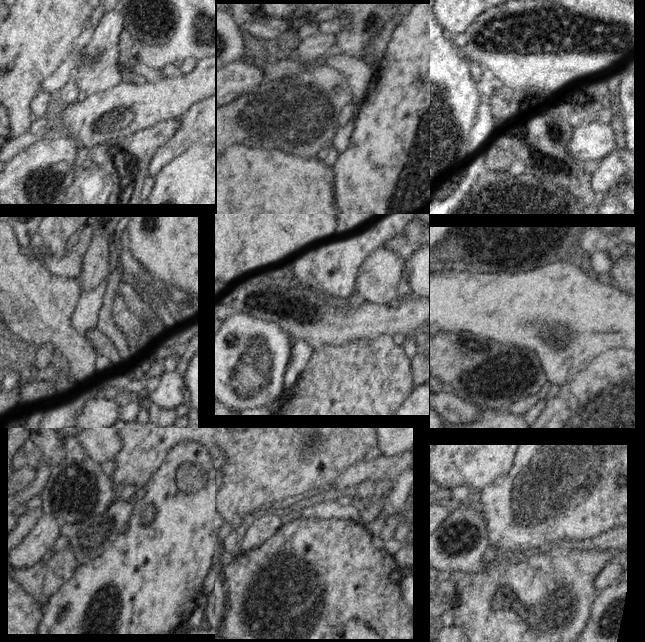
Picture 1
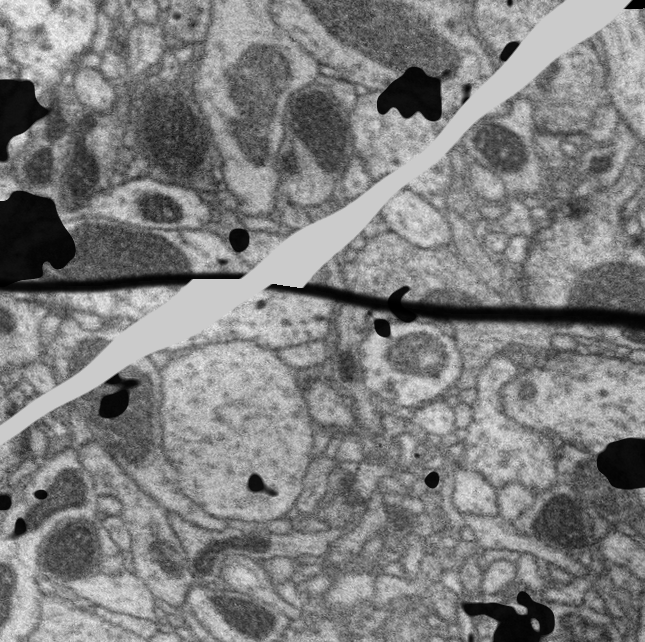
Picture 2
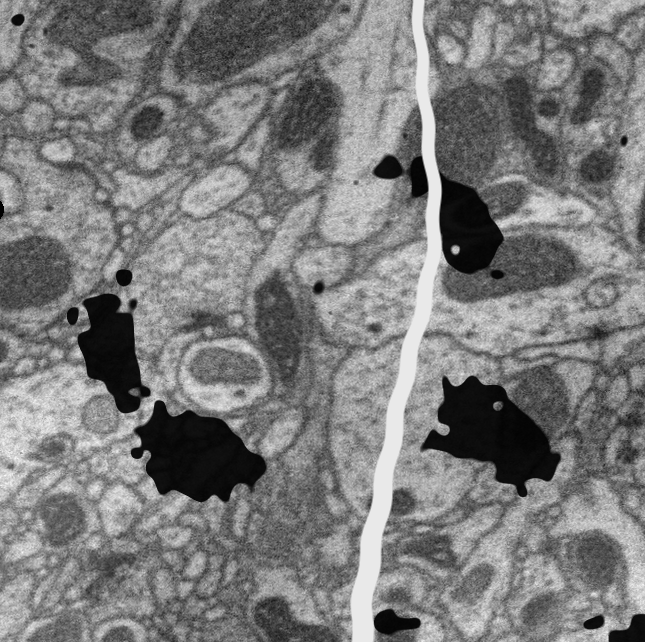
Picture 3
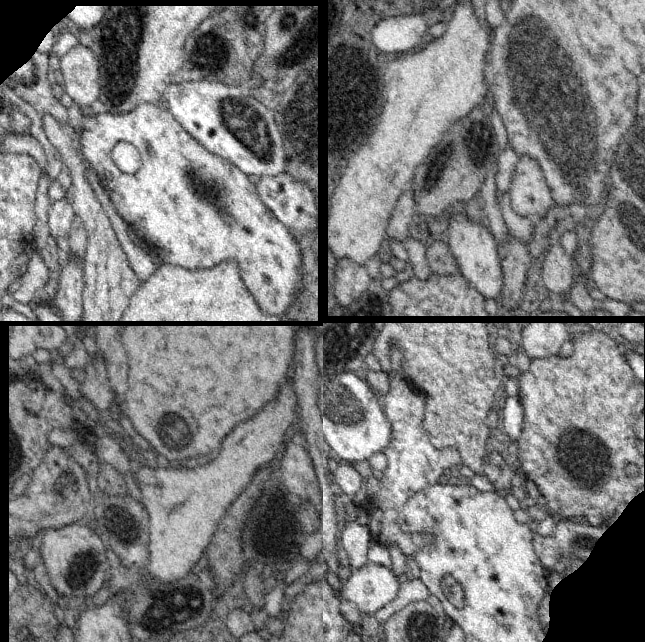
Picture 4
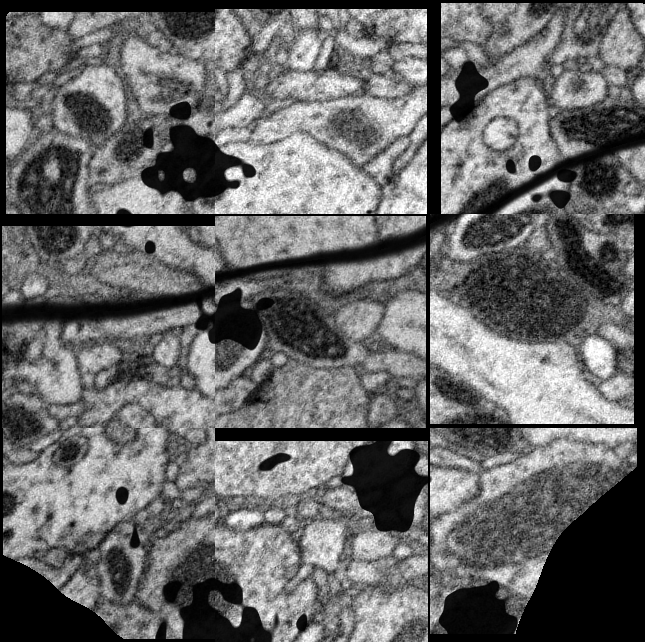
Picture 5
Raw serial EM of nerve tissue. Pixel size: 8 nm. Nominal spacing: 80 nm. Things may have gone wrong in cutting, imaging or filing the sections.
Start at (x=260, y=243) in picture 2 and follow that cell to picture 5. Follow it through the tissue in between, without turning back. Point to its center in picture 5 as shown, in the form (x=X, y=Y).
(x=358, y=321)

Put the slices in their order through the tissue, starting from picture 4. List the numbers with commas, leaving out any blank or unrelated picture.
4, 5, 3, 1, 2

